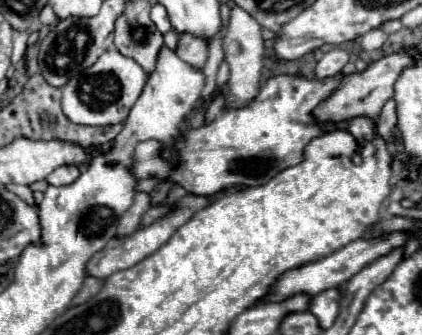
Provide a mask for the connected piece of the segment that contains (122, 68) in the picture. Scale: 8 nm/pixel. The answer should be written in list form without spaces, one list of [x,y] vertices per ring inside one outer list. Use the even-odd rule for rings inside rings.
[[[116,49],[104,51],[92,67],[72,77],[62,87],[62,111],[72,123],[80,125],[122,123],[128,117],[136,99],[140,97],[144,83],[146,83],[146,73],[134,59],[120,55]]]

